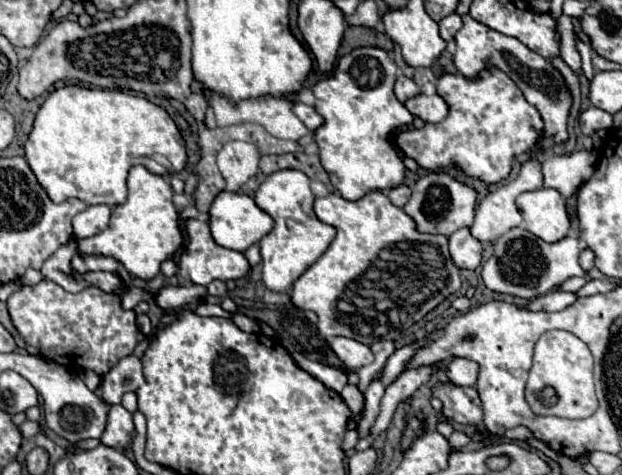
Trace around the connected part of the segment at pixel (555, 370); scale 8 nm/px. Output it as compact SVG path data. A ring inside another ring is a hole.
M563 330L545 332L533 352L533 366L529 370L529 380L525 388L525 396L535 414L553 414L561 418L587 418L597 410L597 396L593 388L593 356L585 342L581 342L575 334ZM543 388L553 388L557 402L545 406L539 398Z

